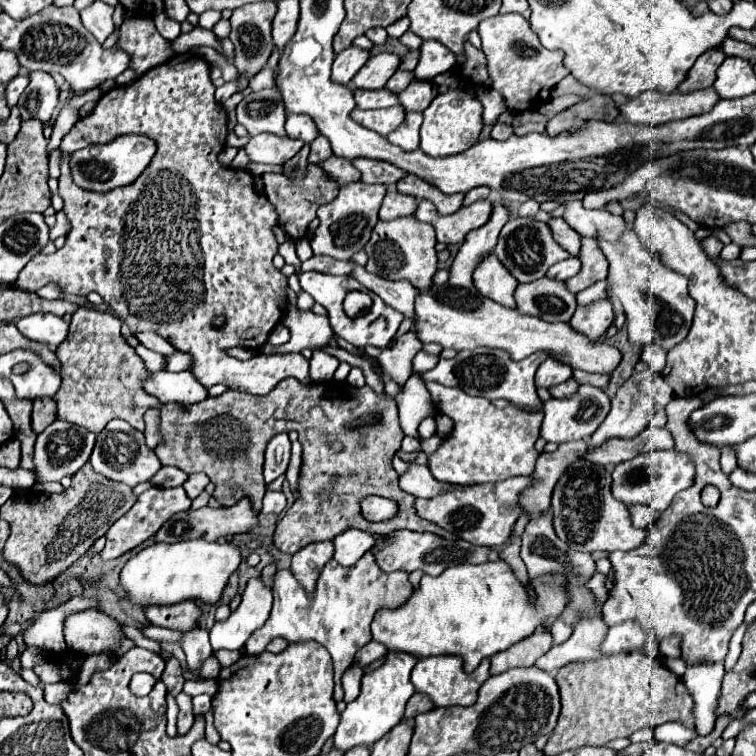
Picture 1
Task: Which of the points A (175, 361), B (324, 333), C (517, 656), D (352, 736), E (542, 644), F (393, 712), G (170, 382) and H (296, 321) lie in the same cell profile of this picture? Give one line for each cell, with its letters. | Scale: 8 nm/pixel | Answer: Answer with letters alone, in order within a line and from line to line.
A
B H
C E
D F
G

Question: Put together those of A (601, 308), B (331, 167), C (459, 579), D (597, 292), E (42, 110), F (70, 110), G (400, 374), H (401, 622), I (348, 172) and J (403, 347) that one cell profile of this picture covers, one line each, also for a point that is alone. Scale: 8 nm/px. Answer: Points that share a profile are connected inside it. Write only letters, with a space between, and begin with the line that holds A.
A
B I
C H
D
E
F
G J

